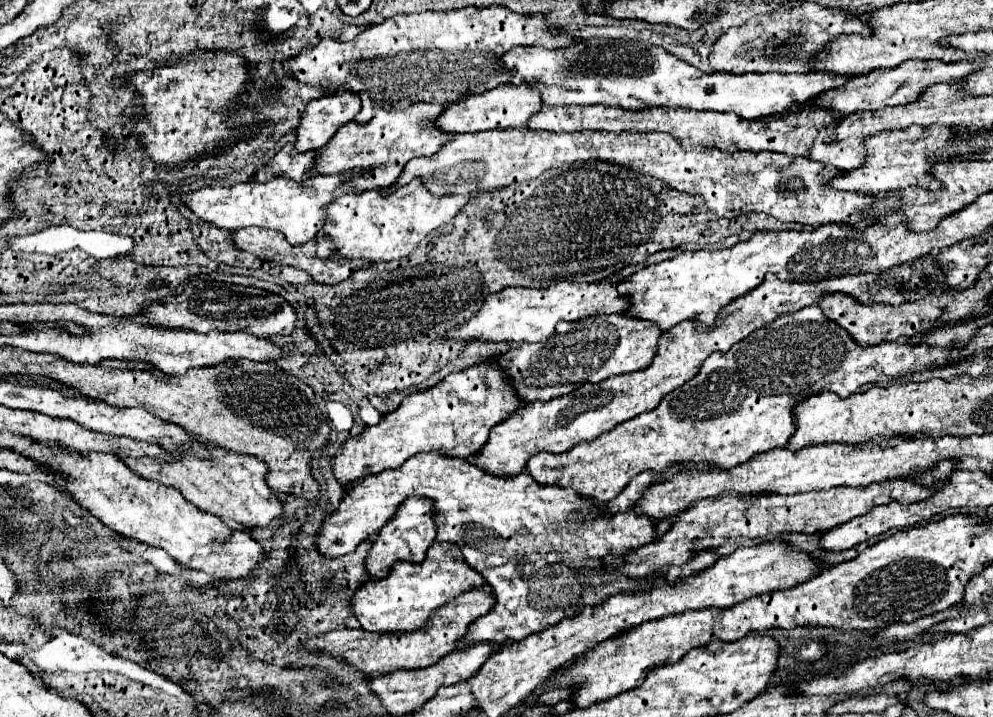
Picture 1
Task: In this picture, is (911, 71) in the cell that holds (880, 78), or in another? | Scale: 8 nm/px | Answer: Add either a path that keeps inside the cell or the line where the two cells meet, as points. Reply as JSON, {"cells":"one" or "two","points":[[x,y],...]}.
{"cells":"one","points":[[896,75]]}

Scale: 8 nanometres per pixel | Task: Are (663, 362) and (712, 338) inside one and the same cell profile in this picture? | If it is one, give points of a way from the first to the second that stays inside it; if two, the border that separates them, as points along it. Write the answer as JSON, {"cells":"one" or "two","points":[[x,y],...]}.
{"cells":"one","points":[[679,345]]}

